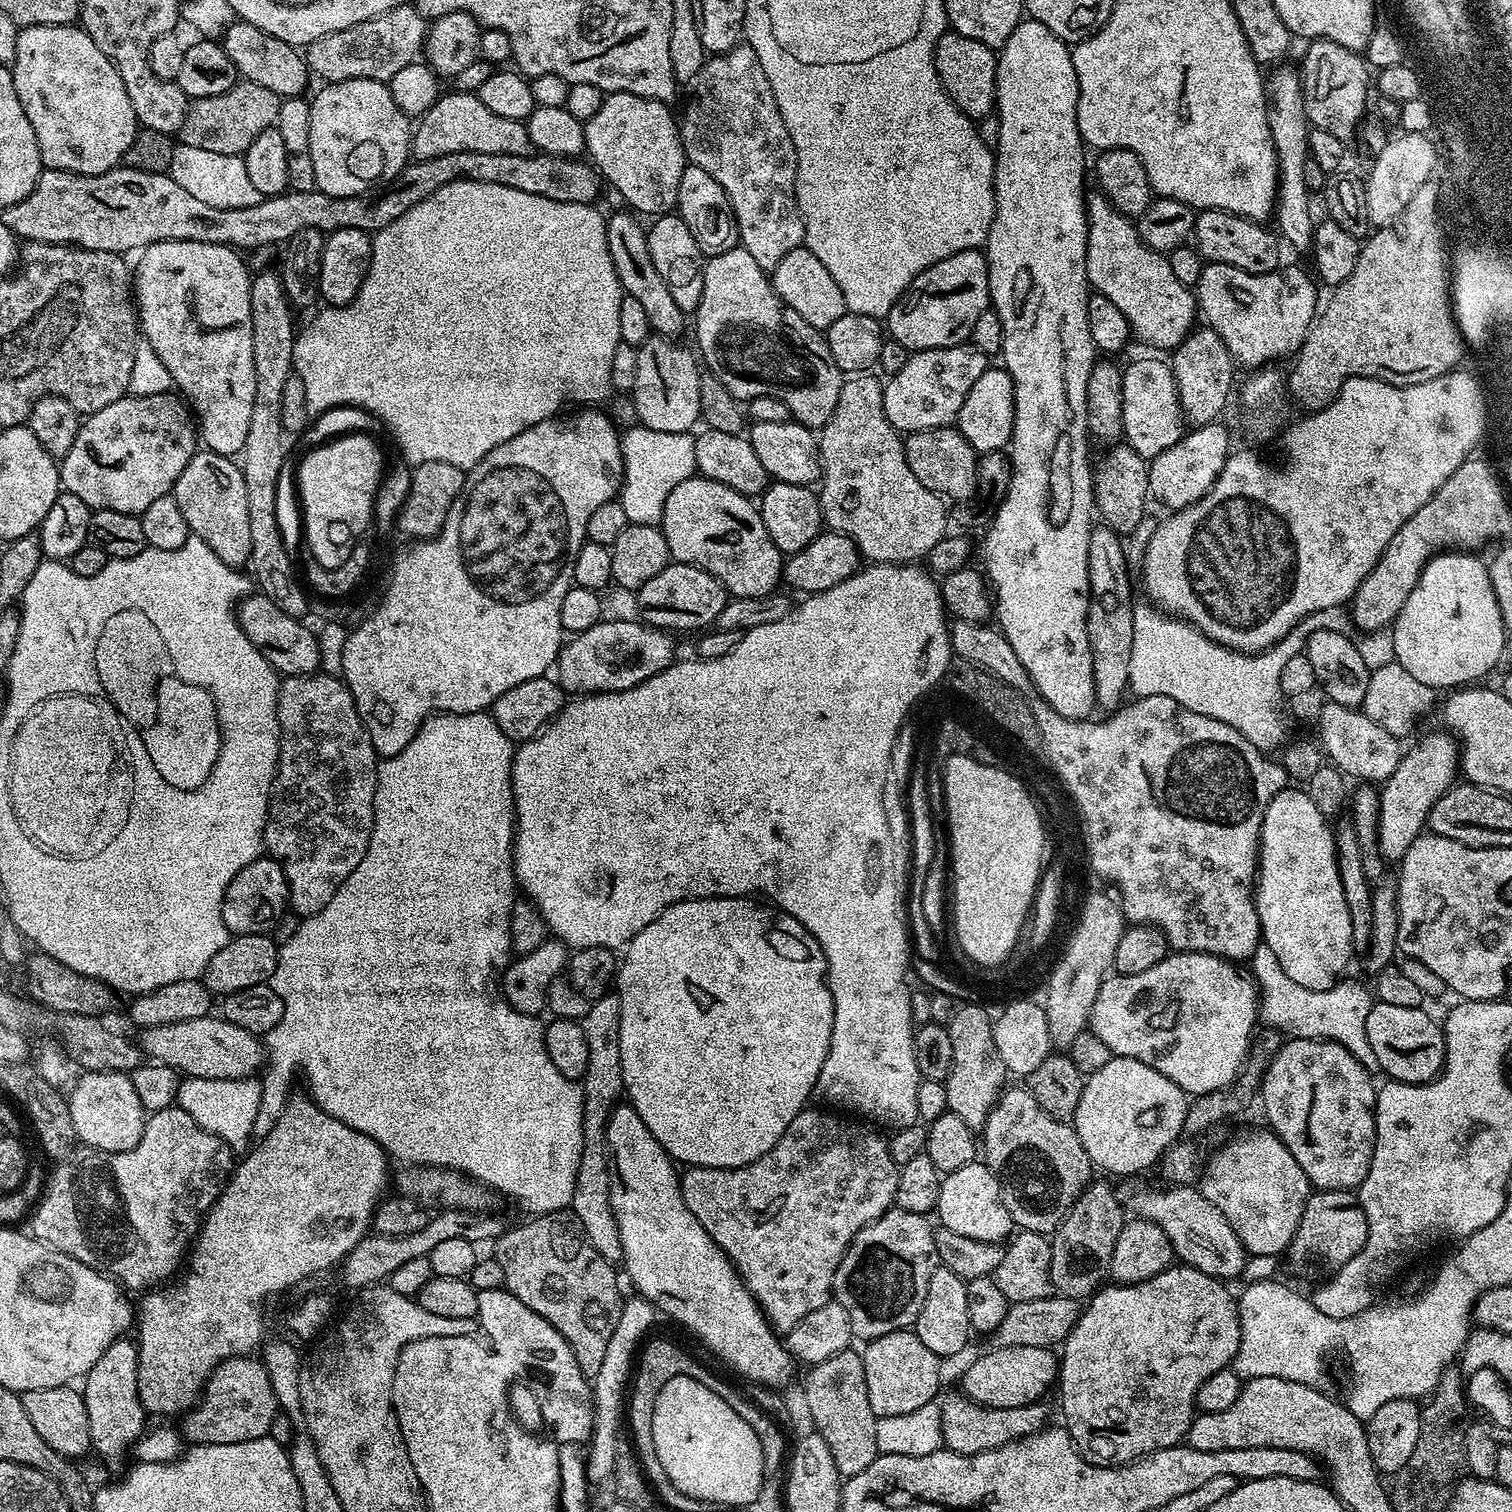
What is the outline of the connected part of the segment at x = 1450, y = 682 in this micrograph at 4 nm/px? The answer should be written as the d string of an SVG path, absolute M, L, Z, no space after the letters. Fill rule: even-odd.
M1444 550L1432 557L1428 561L1425 568L1420 571L1418 582L1414 586L1414 590L1410 590L1410 594L1406 598L1406 606L1402 606L1402 610L1397 614L1394 623L1390 628L1390 635L1394 642L1394 654L1396 655L1395 663L1400 664L1410 674L1414 674L1414 678L1418 678L1418 682L1422 682L1426 686L1430 686L1433 690L1441 690L1440 688L1448 688L1447 690L1456 690L1461 686L1472 686L1480 680L1499 660L1504 656L1504 642L1506 639L1506 629L1504 627L1504 619L1500 613L1500 607L1496 601L1494 594L1494 586L1492 580L1488 577L1488 570L1485 561L1480 561L1476 554L1469 554L1464 550Z

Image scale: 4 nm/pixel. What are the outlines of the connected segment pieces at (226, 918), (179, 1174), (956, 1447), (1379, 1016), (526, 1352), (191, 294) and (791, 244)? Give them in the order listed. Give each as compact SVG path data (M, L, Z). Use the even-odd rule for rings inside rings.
M261 855L259 860L250 862L226 886L222 898L222 922L232 936L259 936L267 933L289 907L288 879L278 861L271 856Z
M173 1106L153 1112L145 1119L144 1133L134 1150L88 1150L83 1154L85 1156L77 1155L53 1167L56 1169L47 1177L44 1190L30 1216L31 1235L51 1248L57 1248L62 1254L70 1254L111 1276L125 1289L155 1289L161 1282L172 1278L167 1276L175 1274L180 1259L183 1256L185 1259L195 1241L202 1227L200 1207L215 1204L223 1192L234 1168L234 1149L222 1138L200 1128L198 1122L186 1114L186 1110Z
M957 1394L953 1400L940 1404L944 1448L963 1456L973 1456L986 1450L1001 1448L1022 1439L1023 1436L1032 1436L1049 1423L1048 1412L1044 1406L1043 1403L1035 1402L1017 1408L984 1408L981 1404Z
M1373 1003L1366 1018L1366 1038L1378 1058L1379 1071L1392 1082L1426 1084L1440 1075L1444 1066L1444 1029L1424 1013L1423 1007Z
M504 1288L479 1293L476 1316L479 1331L493 1340L498 1350L498 1356L496 1356L498 1374L508 1378L510 1378L510 1372L516 1372L522 1376L527 1373L527 1367L528 1369L536 1367L536 1352L540 1352L540 1348L564 1348L568 1345L566 1338L562 1338L562 1334L558 1334L558 1330L554 1330L554 1326L550 1326L546 1318L534 1314L534 1310L518 1302L518 1298L514 1298L514 1294ZM504 1336L508 1336L508 1344L504 1344Z
M163 240L151 244L139 253L140 261L134 264L134 303L138 309L138 328L143 339L158 354L162 366L170 374L173 385L186 397L195 419L198 421L198 436L203 447L209 452L217 452L223 456L239 457L244 450L246 433L250 431L250 414L254 411L254 394L256 379L254 378L254 346L252 345L252 319L250 318L250 286L252 276L244 265L244 260L237 249L227 244L211 244L210 242L194 242L193 240Z
M741 42L728 52L705 59L704 69L694 81L696 93L679 121L680 138L684 142L684 155L688 164L697 164L726 190L730 206L736 215L736 231L739 243L750 253L754 262L765 270L771 270L790 254L790 250L804 244L804 217L796 206L796 151L782 122L776 95L770 90L770 82L758 62L758 54L746 42Z

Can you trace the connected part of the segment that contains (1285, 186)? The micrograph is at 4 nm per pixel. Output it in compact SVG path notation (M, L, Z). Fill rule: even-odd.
M1281 67L1267 79L1266 91L1268 93L1268 121L1270 134L1274 138L1276 147L1276 163L1280 165L1278 177L1278 199L1274 209L1275 227L1285 241L1288 240L1296 248L1312 247L1314 233L1314 219L1312 208L1308 205L1308 164L1310 168L1310 149L1308 147L1308 134L1310 125L1306 106L1304 105L1304 85L1299 71L1292 68Z

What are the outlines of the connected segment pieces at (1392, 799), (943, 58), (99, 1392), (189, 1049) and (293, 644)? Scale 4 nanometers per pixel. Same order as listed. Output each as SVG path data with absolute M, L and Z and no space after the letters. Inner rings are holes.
M1424 736L1409 752L1407 749L1401 755L1394 774L1383 781L1378 792L1380 813L1377 820L1377 842L1379 855L1385 861L1399 862L1406 850L1410 850L1414 838L1425 831L1434 802L1438 802L1438 798L1442 798L1442 794L1446 794L1457 783L1459 762L1457 741L1447 740L1444 736Z
M945 30L936 40L938 78L948 97L974 122L993 115L996 107L997 59L997 53L982 42L951 30Z
M121 1338L114 1341L86 1376L83 1398L86 1402L86 1418L90 1418L92 1448L102 1456L120 1456L131 1449L144 1435L146 1413L138 1398L136 1378L137 1345Z
M216 1014L190 1022L146 1028L139 1035L140 1050L149 1061L165 1068L174 1068L177 1073L188 1078L197 1076L211 1080L246 1080L255 1077L255 1072L259 1073L266 1064L266 1049L261 1037L242 1026L234 1026L234 1022Z
M249 594L239 601L238 615L242 630L250 642L254 642L254 646L268 659L269 664L276 669L281 677L286 676L310 676L320 668L319 660L319 642L317 633L310 630L304 625L303 619L286 614L278 606L274 606L274 602L270 602L270 598L263 594Z

